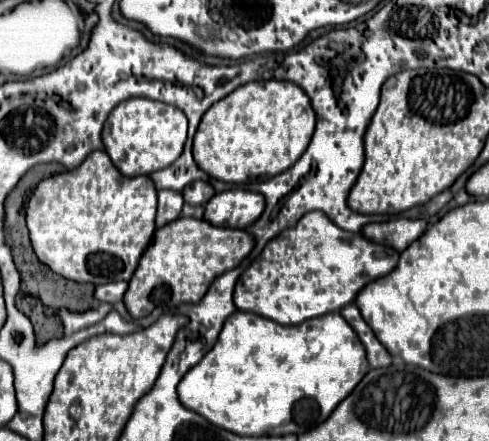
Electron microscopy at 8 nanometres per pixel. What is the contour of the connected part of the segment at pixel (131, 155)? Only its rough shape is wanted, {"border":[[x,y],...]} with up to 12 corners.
{"border":[[134,97],[106,119],[102,141],[126,177],[172,165],[188,119]]}

